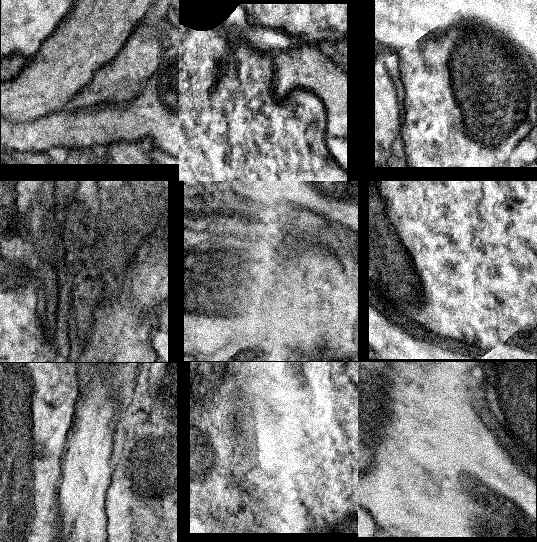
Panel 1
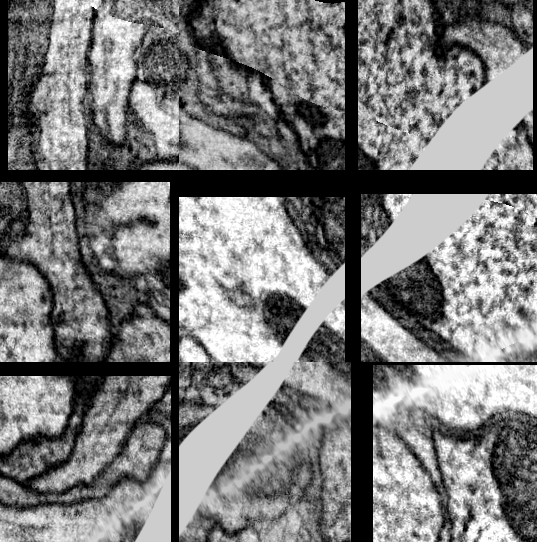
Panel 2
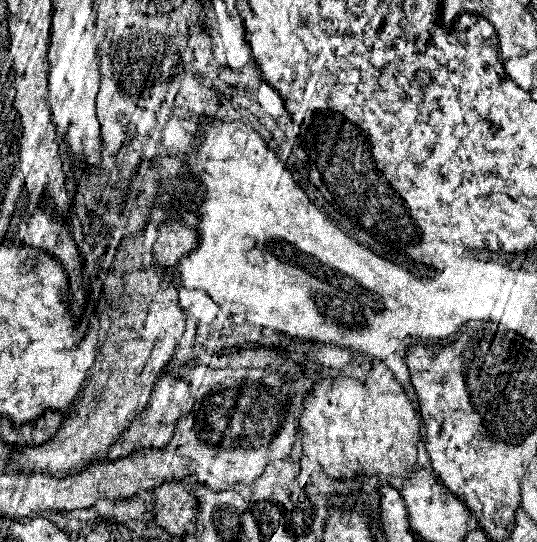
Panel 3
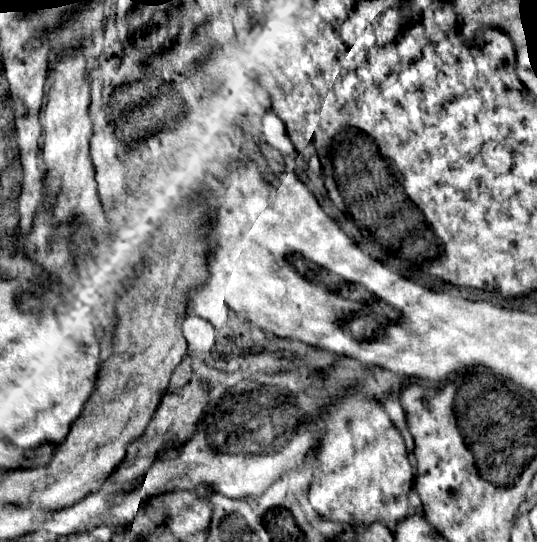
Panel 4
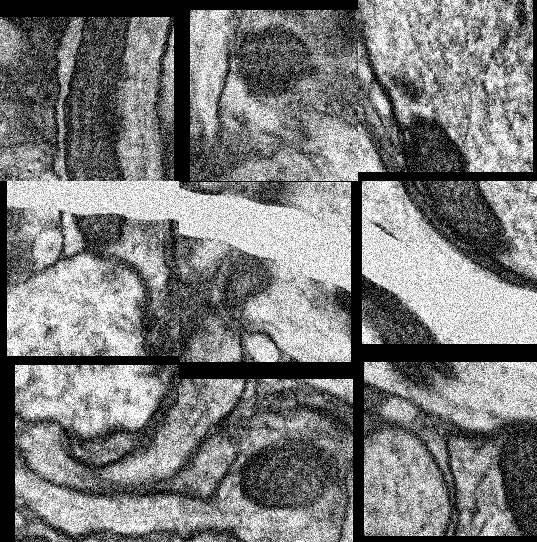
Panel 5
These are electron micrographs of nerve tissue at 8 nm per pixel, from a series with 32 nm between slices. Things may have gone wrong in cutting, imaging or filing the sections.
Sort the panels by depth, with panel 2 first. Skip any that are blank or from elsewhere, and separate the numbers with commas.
2, 5, 3, 1, 4

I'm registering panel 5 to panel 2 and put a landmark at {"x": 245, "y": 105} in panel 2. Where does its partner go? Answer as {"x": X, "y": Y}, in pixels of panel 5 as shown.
{"x": 357, "y": 91}

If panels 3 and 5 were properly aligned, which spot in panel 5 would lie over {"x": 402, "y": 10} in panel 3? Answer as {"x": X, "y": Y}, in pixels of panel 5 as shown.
{"x": 521, "y": 39}

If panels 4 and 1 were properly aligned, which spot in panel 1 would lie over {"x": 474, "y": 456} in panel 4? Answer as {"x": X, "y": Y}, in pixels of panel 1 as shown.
{"x": 463, "y": 115}

